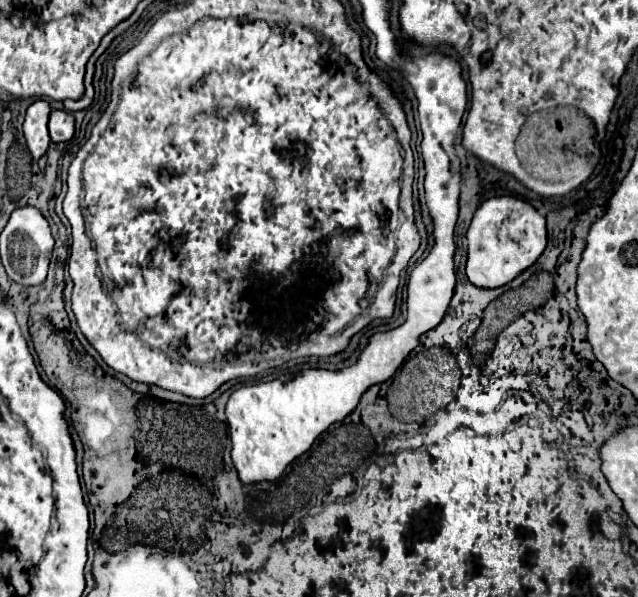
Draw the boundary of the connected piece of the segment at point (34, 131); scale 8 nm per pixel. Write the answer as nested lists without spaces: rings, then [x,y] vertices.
[[[36,100],[26,110],[24,136],[34,160],[38,160],[48,150],[48,144],[50,144],[48,116],[50,116],[50,104],[46,100]]]

